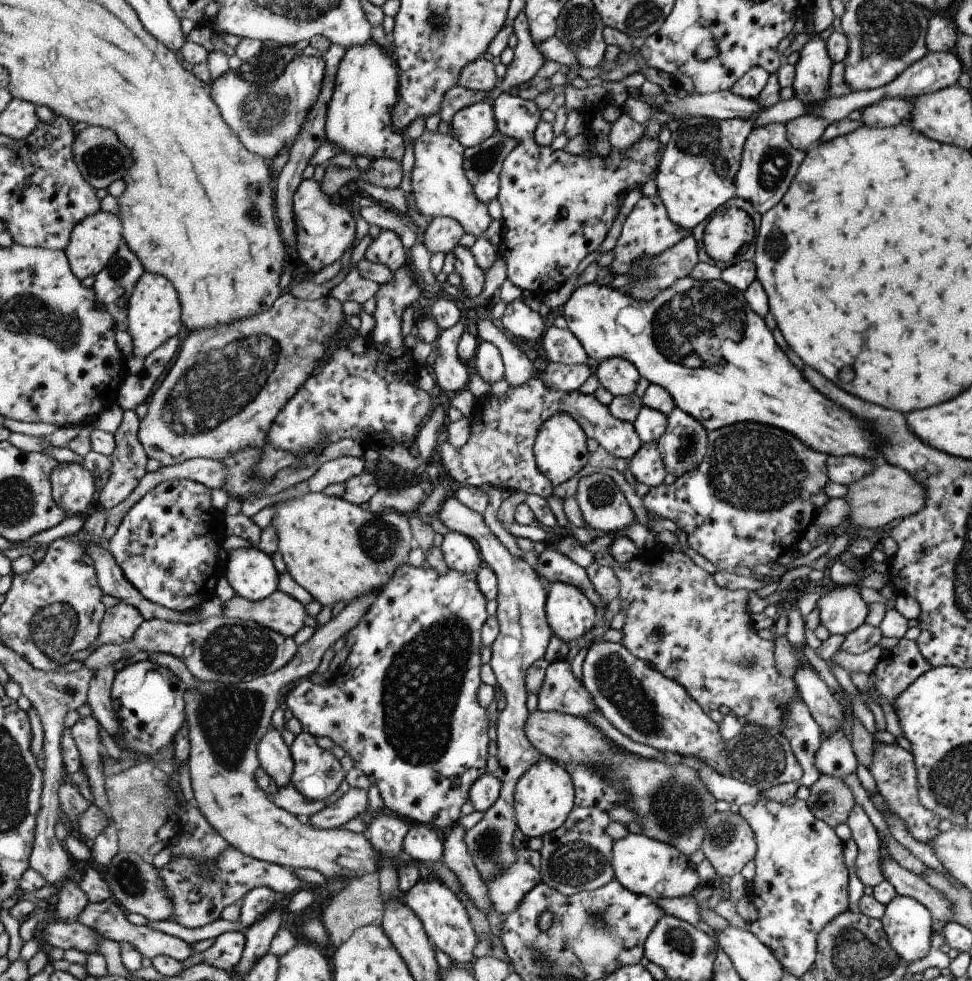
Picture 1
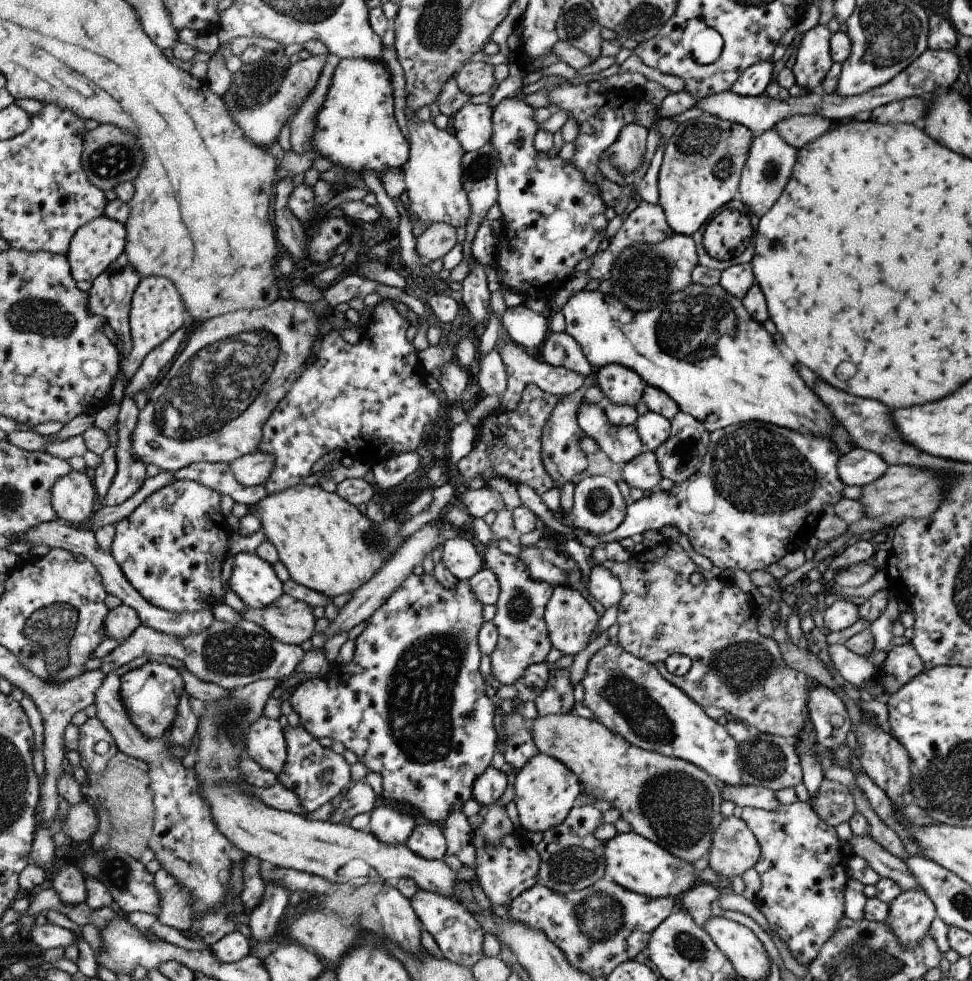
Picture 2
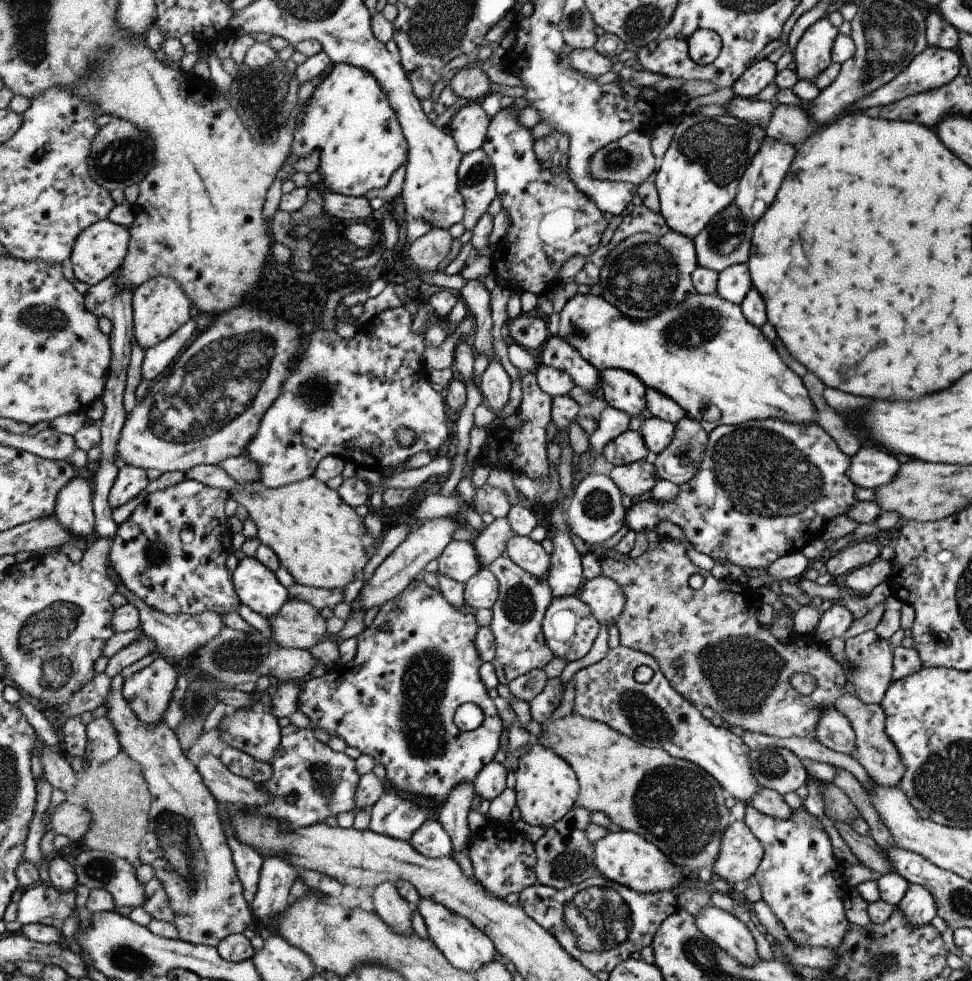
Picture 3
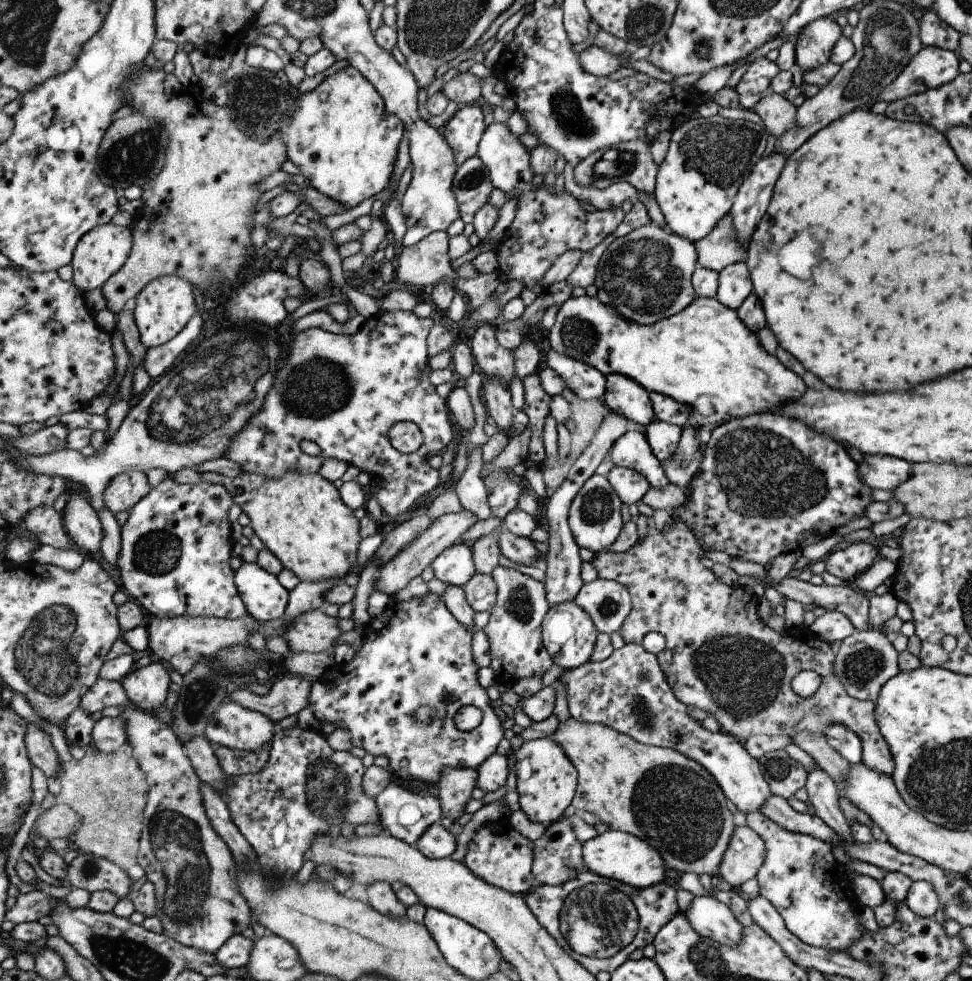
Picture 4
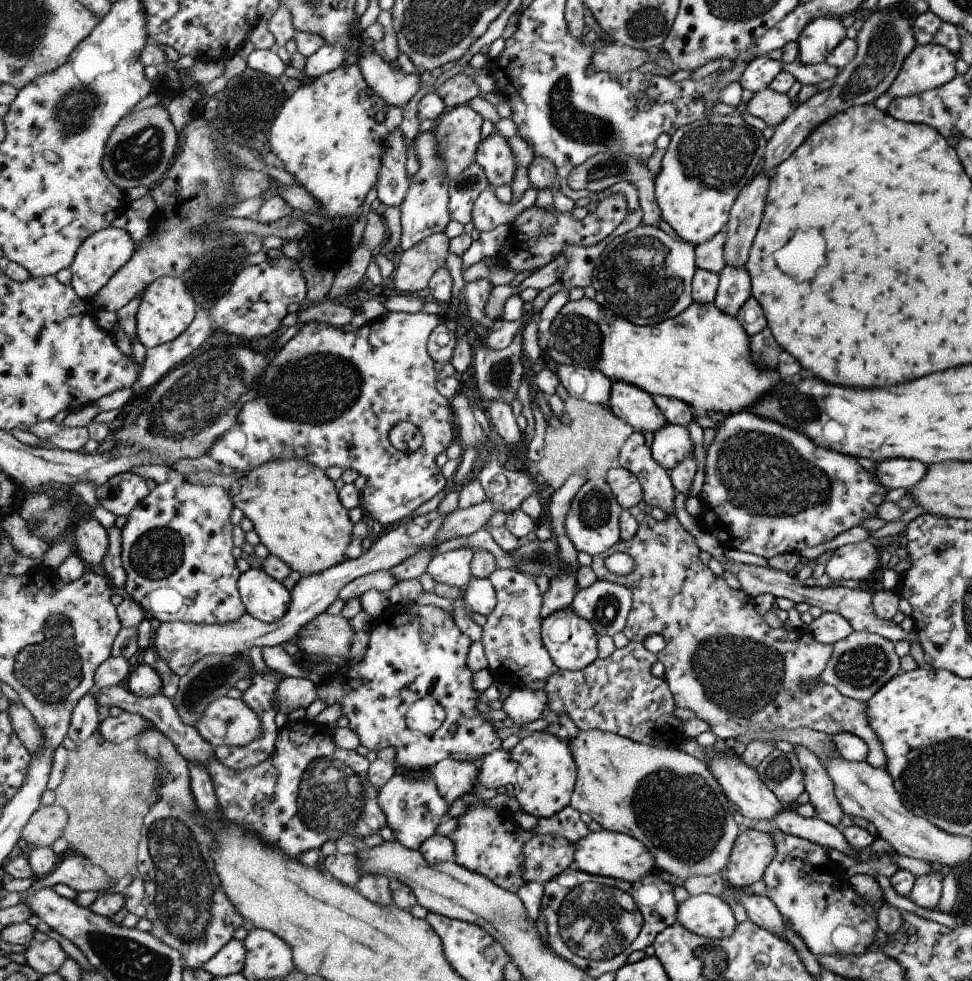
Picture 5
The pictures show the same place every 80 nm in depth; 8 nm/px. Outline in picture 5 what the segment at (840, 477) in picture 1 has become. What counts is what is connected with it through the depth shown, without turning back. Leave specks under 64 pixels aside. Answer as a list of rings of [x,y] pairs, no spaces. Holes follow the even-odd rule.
[[[891,459],[875,464],[875,478],[877,482],[887,488],[887,491],[896,488],[909,490],[917,482],[925,478],[927,465],[912,459]]]

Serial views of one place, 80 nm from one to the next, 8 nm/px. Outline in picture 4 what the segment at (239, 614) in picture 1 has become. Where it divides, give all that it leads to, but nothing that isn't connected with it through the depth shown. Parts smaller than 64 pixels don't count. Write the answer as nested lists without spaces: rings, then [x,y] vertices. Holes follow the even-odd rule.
[[[323,609],[310,610],[299,616],[294,626],[287,628],[284,639],[289,648],[296,652],[333,652],[335,646],[342,643],[338,639],[344,633],[337,619],[326,615]]]

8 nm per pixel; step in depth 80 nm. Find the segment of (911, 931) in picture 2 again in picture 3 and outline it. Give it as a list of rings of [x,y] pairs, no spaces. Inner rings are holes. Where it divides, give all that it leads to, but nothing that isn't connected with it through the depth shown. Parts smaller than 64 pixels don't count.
[[[909,883],[901,902],[896,906],[899,906],[903,916],[915,928],[930,924],[930,920],[937,914],[937,908],[929,890],[914,883]]]

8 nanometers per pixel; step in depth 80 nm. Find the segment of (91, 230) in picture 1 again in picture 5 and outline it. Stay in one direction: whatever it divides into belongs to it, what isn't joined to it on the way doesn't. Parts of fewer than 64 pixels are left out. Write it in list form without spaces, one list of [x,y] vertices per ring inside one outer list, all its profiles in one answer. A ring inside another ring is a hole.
[[[111,226],[101,230],[85,241],[77,252],[73,265],[70,267],[72,270],[71,286],[80,298],[90,302],[135,256],[136,243],[133,242],[132,235],[125,228]]]

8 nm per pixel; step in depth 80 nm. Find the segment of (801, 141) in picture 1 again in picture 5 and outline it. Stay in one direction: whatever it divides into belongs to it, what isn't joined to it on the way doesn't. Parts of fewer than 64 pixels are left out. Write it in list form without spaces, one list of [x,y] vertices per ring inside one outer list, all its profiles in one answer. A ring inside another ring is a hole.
[[[767,87],[755,92],[743,108],[749,115],[759,118],[768,126],[778,126],[791,114],[792,103],[786,94],[773,92]]]

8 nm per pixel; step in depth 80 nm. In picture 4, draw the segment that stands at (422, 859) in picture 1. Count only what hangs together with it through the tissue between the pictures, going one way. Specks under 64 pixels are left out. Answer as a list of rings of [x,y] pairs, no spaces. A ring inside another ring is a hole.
[[[437,822],[421,836],[415,847],[427,858],[443,859],[457,850],[457,838]]]

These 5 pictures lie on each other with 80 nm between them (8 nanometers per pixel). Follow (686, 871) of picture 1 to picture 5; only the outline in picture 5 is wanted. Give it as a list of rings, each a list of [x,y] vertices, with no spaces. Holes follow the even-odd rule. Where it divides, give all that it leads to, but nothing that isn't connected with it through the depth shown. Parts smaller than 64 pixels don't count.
[[[603,829],[598,832],[589,832],[587,836],[579,838],[572,845],[575,847],[575,865],[573,868],[579,872],[611,877],[611,879],[624,882],[636,882],[645,876],[658,874],[653,866],[653,858],[645,850],[645,846],[627,834]]]

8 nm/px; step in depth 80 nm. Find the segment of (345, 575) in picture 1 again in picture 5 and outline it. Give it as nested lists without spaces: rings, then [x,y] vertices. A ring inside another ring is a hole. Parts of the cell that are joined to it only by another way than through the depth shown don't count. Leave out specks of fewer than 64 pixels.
[[[287,458],[271,460],[250,472],[236,471],[233,474],[221,472],[201,472],[191,474],[189,482],[204,486],[221,486],[232,496],[236,508],[239,508],[251,523],[254,531],[270,553],[281,558],[293,571],[302,577],[320,574],[347,561],[347,550],[353,541],[356,524],[349,518],[349,510],[340,502],[340,490],[335,482],[327,476],[325,470],[313,466],[307,458]]]

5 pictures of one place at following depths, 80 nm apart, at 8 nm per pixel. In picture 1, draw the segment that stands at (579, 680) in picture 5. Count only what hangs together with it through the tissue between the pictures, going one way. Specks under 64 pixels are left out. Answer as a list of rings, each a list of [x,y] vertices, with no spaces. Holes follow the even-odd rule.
[[[595,641],[586,648],[580,682],[596,705],[597,711],[613,728],[633,742],[651,746],[651,752],[672,752],[695,757],[718,773],[728,775],[725,758],[731,742],[723,740],[718,726],[673,678],[667,678],[645,661],[635,658],[621,643]]]

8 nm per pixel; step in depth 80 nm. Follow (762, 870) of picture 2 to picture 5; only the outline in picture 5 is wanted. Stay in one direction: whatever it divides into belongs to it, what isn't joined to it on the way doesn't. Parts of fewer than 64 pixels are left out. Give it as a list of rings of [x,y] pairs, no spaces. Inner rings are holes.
[[[751,820],[745,824],[773,838],[775,854],[763,870],[762,881],[765,897],[777,908],[785,928],[793,930],[814,956],[864,954],[876,940],[877,910],[850,888],[834,889],[830,873],[834,866],[826,857],[825,846],[779,832],[770,820]]]

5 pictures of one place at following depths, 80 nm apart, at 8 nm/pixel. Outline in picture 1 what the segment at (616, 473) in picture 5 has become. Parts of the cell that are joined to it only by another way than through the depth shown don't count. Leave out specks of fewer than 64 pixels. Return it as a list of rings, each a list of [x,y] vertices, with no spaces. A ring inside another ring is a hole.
[[[655,442],[640,444],[637,452],[629,458],[629,470],[635,480],[649,487],[659,486],[663,482],[667,472]]]

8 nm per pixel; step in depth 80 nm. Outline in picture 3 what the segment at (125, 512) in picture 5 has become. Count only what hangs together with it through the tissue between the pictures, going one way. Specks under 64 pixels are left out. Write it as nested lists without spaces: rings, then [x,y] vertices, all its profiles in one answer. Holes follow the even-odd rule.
[[[121,466],[115,485],[109,496],[112,509],[119,509],[135,501],[149,488],[149,476],[145,468],[137,466]]]

